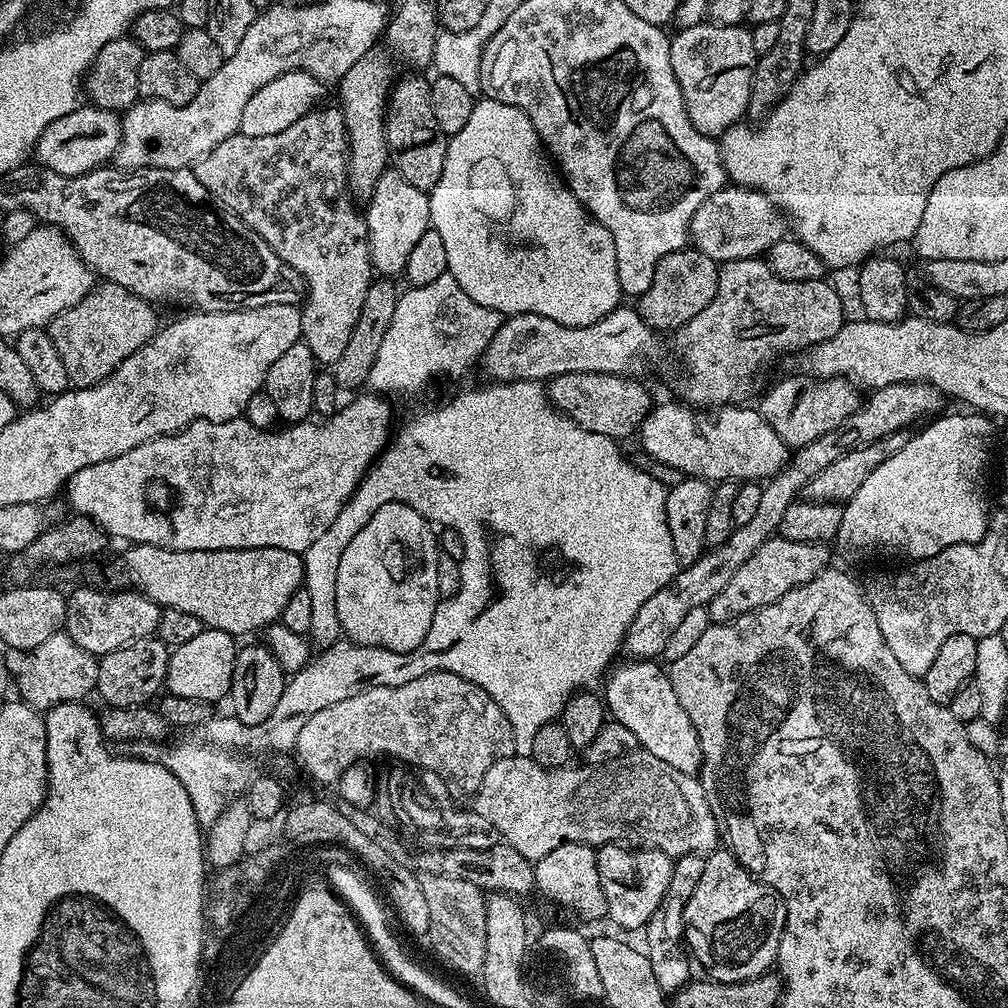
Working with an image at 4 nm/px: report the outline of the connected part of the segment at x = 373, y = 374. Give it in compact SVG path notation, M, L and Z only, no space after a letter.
M449 272L407 291L399 293L394 322L382 338L378 358L368 375L367 387L376 394L420 392L435 376L460 376L470 371L475 364L477 367L502 323L500 313L478 306Z

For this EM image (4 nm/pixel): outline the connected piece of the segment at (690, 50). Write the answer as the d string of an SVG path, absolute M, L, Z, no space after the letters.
M705 22L689 28L681 28L671 37L670 66L674 66L674 78L678 78L678 86L682 90L682 98L686 102L686 114L694 126L702 134L713 138L723 137L724 131L733 124L745 119L752 93L752 79L758 53L754 50L752 33L747 27L739 24L713 24Z

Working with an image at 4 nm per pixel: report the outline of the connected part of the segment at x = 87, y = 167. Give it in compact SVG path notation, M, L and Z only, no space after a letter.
M73 108L70 114L59 116L39 133L34 149L35 163L63 176L85 176L95 168L105 167L115 157L120 145L120 122L117 113L105 108Z

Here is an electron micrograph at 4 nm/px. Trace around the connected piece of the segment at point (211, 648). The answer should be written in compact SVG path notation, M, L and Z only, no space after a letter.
M204 627L190 642L172 648L168 658L168 669L164 679L167 691L178 698L198 698L217 702L232 691L234 666L238 651L237 637L222 630Z

